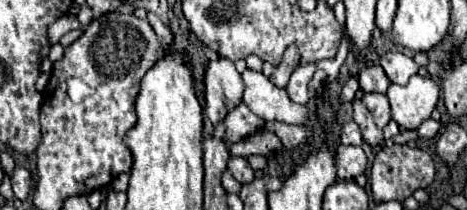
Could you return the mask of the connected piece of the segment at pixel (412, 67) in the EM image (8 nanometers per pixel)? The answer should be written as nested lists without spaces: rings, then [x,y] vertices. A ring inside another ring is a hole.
[[[387,52],[379,58],[379,64],[383,66],[385,74],[393,84],[407,84],[413,74],[417,74],[419,66],[413,58],[401,54],[401,52]]]

